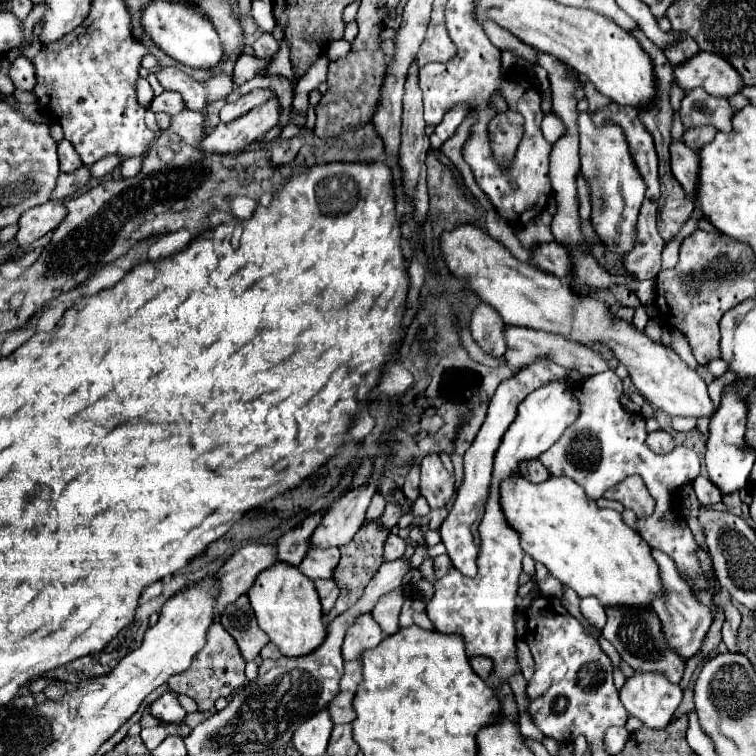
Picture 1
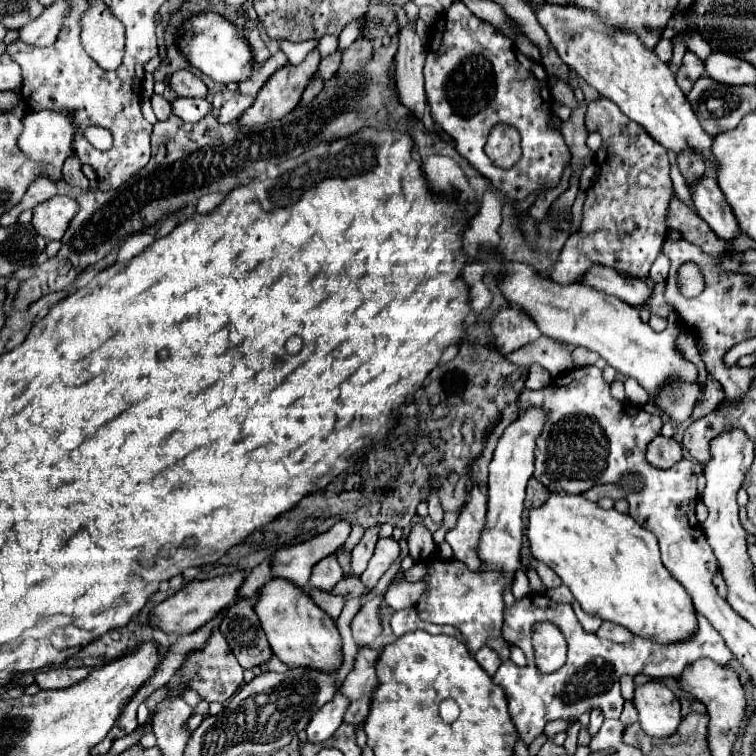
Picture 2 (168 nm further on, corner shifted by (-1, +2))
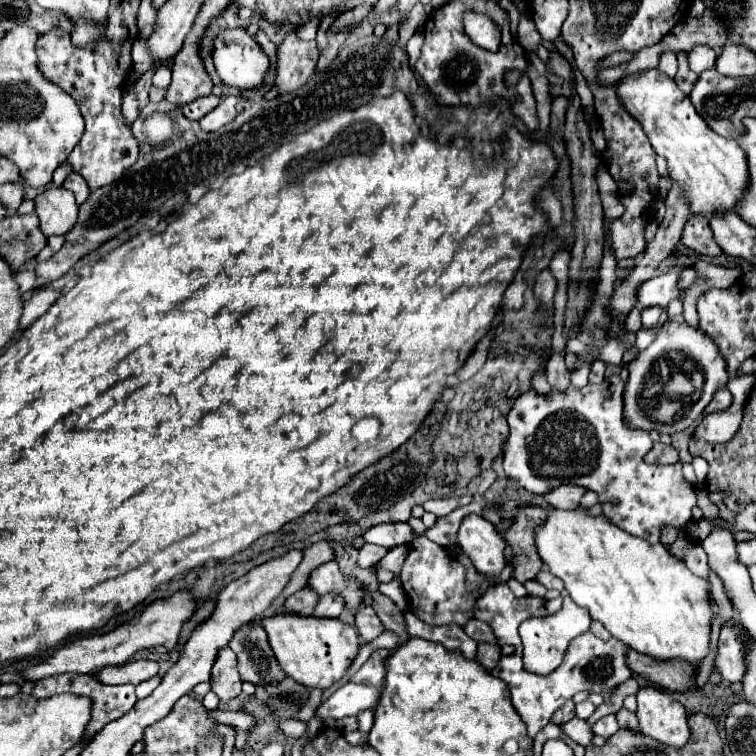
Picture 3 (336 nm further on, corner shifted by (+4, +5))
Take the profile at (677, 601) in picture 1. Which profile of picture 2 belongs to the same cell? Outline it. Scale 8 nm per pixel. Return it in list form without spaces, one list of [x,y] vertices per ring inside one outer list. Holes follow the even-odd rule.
[[[531,593],[519,601],[515,601],[513,607],[505,609],[505,623],[503,623],[503,639],[511,645],[517,645],[527,655],[527,667],[517,667],[513,663],[503,663],[497,669],[497,675],[493,675],[493,681],[503,687],[509,703],[511,721],[517,727],[517,733],[523,741],[531,743],[539,733],[543,733],[545,725],[555,719],[573,719],[577,721],[583,713],[591,713],[593,709],[599,709],[605,717],[619,719],[623,711],[623,697],[619,691],[619,677],[623,673],[637,675],[645,673],[651,677],[681,677],[687,665],[701,657],[709,657],[713,661],[719,661],[721,665],[729,665],[733,659],[733,653],[727,649],[723,637],[711,627],[711,623],[701,617],[701,613],[695,611],[697,617],[697,631],[685,639],[661,645],[655,639],[635,637],[635,641],[627,645],[611,643],[601,639],[597,633],[589,633],[581,627],[577,621],[571,605],[557,603],[549,599],[547,595]],[[539,621],[551,621],[553,625],[559,625],[569,653],[565,665],[555,673],[541,673],[535,665],[535,649],[533,649],[533,625]]]

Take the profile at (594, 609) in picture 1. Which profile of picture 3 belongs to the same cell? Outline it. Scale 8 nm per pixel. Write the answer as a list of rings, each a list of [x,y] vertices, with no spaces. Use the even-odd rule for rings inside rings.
[[[564,598],[564,606],[560,612],[546,616],[546,618],[530,618],[526,622],[522,622],[520,626],[520,636],[524,642],[524,666],[530,672],[536,674],[550,674],[564,658],[564,652],[570,644],[572,638],[576,638],[578,634],[586,632],[590,626],[590,614],[584,608],[578,608],[572,598]]]

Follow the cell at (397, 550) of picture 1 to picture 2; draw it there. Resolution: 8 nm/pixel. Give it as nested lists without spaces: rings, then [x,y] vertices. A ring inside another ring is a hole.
[[[391,537],[387,539],[379,539],[377,541],[377,547],[375,547],[375,553],[369,561],[369,567],[363,571],[361,575],[361,581],[365,585],[365,589],[373,589],[375,583],[381,579],[381,575],[389,569],[389,565],[399,557],[399,543]]]

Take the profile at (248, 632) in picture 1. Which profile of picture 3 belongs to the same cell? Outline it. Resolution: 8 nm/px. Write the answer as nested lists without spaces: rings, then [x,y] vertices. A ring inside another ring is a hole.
[[[242,626],[242,630],[234,634],[230,648],[238,656],[238,672],[242,682],[270,686],[272,682],[282,682],[286,678],[262,626]]]

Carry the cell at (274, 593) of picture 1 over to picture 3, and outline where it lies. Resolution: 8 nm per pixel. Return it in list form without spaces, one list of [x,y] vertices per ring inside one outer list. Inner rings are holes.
[[[276,614],[272,618],[266,618],[262,626],[268,632],[270,646],[282,670],[306,688],[328,690],[348,672],[360,650],[356,628],[334,618],[298,618],[296,614]]]

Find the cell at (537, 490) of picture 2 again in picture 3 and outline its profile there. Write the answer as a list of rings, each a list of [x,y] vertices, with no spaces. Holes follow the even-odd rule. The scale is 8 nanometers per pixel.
[[[540,506],[520,508],[516,514],[516,522],[506,532],[506,542],[512,546],[510,562],[514,562],[514,578],[524,584],[526,580],[534,580],[542,568],[542,558],[536,552],[534,530],[546,522],[548,514]]]

